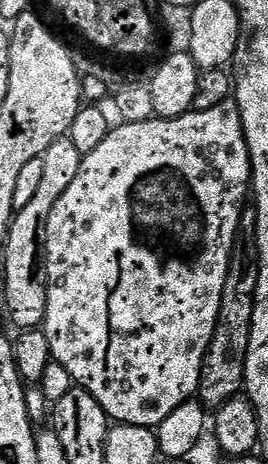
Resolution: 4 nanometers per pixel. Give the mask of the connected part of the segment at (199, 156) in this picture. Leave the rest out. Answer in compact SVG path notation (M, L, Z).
M231 101L216 105L216 109L193 110L186 115L172 117L171 119L155 117L135 123L119 122L117 126L110 130L108 137L104 137L104 141L100 141L100 145L96 145L96 149L92 149L92 153L83 155L82 168L76 177L76 181L72 181L72 185L68 185L68 189L60 197L60 201L56 201L56 209L52 209L52 217L48 221L48 257L46 258L46 264L48 265L48 309L46 310L44 330L48 337L50 353L53 362L64 365L64 369L68 369L68 373L74 378L77 386L83 387L88 393L92 393L92 397L96 397L96 401L100 401L100 405L115 424L127 423L128 425L140 425L141 427L156 429L164 421L164 417L170 416L175 409L180 409L180 405L191 402L197 396L200 377L202 376L202 366L206 360L206 355L210 351L210 342L220 317L220 299L224 297L224 283L228 281L228 269L230 268L234 242L238 236L238 226L242 220L242 213L247 206L251 191L250 150L246 144L246 134L242 128L242 114L237 102Z

